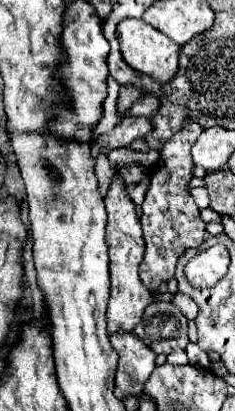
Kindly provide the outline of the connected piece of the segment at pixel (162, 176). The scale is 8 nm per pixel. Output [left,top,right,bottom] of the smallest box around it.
[141,120,205,282]

